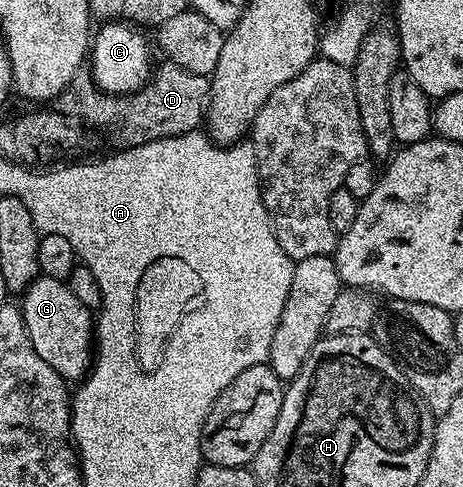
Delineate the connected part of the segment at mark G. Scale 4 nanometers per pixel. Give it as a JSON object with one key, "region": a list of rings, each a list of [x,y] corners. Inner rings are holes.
{"region":[[[39,274],[20,295],[22,320],[28,329],[28,341],[43,361],[67,381],[81,381],[90,373],[96,354],[96,319],[91,308],[80,305],[69,282]]]}

